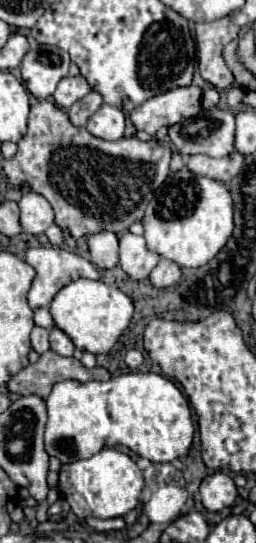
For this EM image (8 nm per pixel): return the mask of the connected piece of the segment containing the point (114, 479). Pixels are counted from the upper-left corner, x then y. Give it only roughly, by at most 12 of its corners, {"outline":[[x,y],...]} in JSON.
{"outline":[[102,448],[64,464],[60,496],[78,518],[138,506],[136,462]]}

